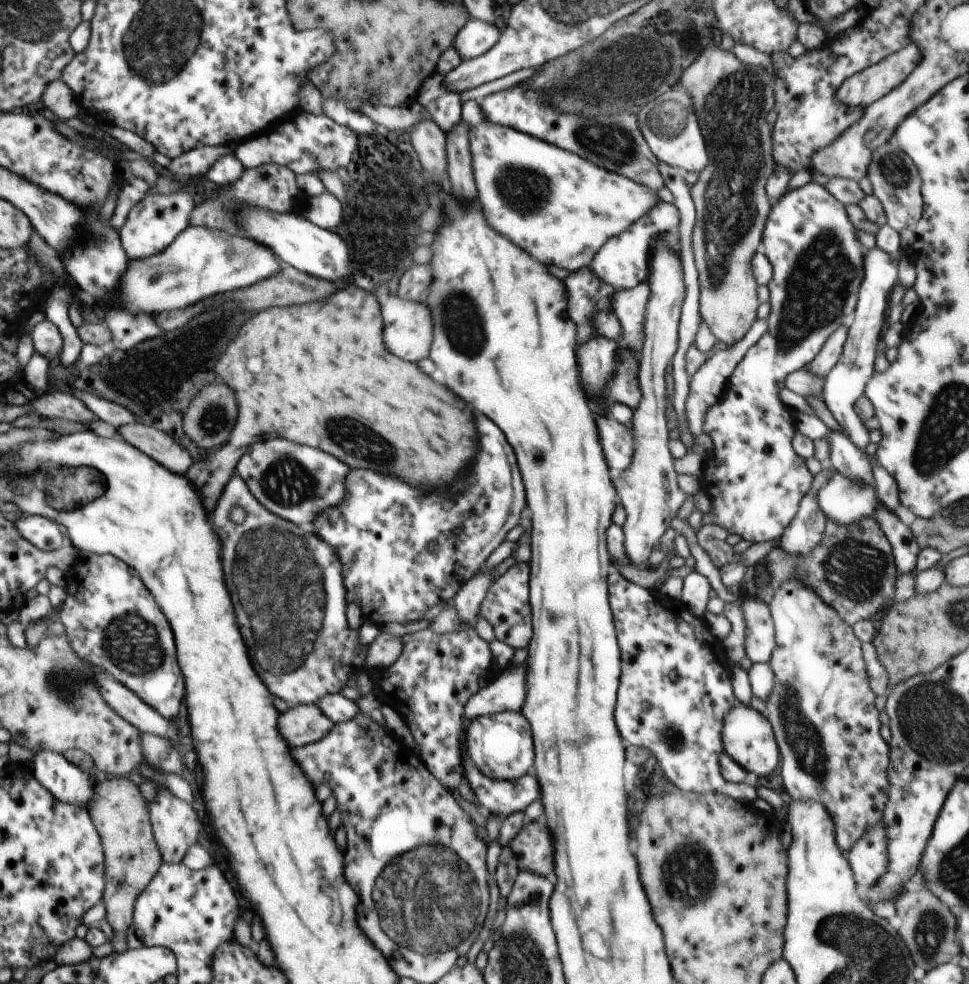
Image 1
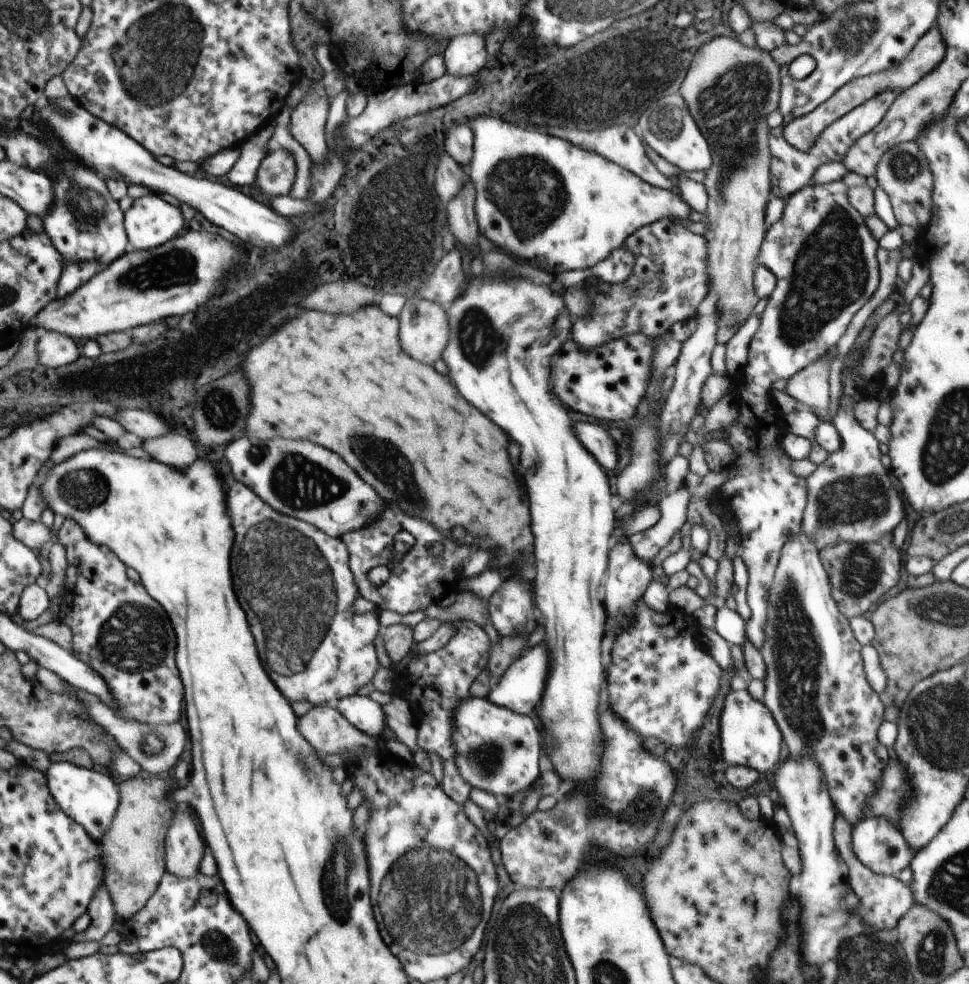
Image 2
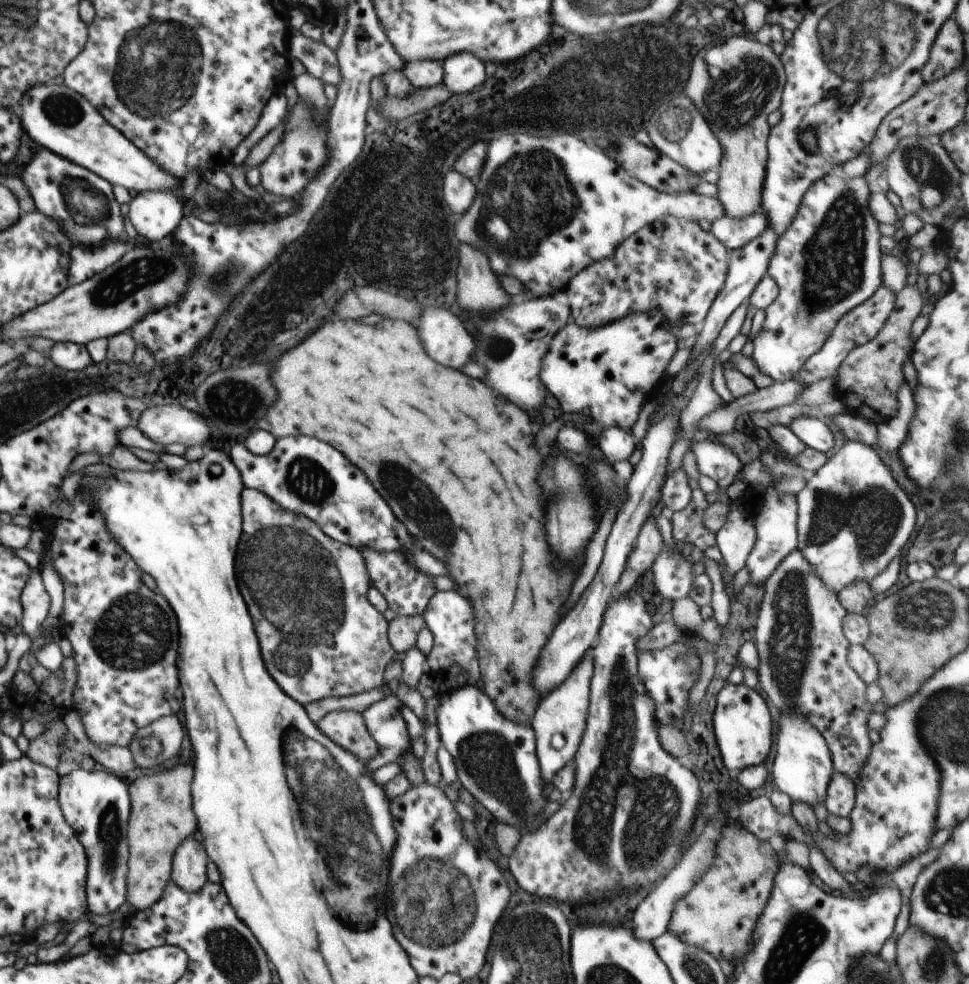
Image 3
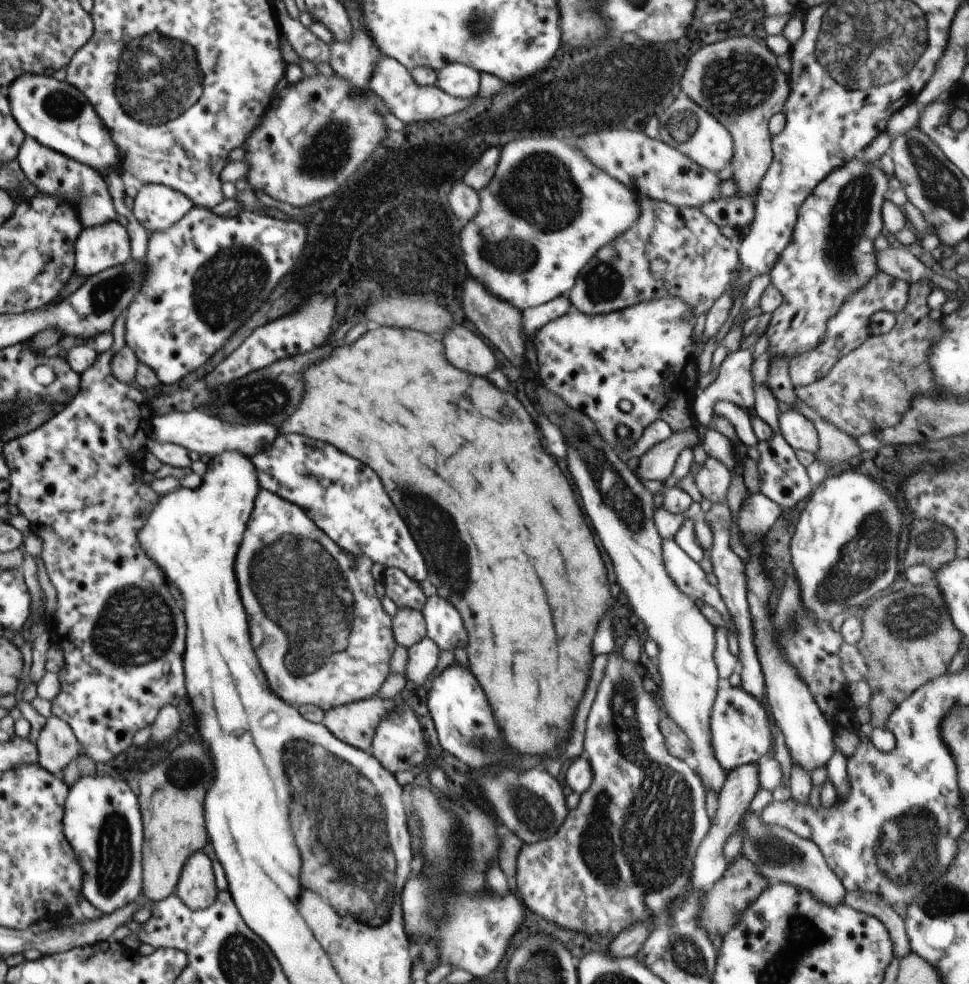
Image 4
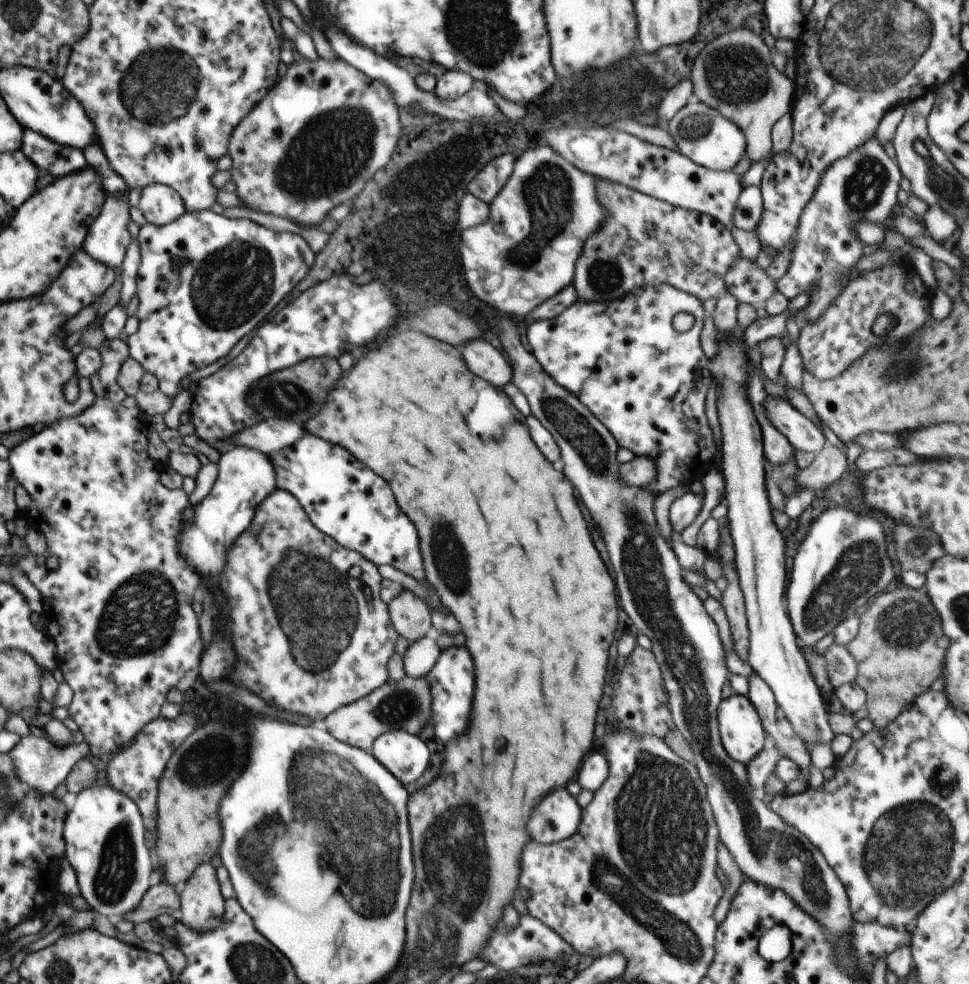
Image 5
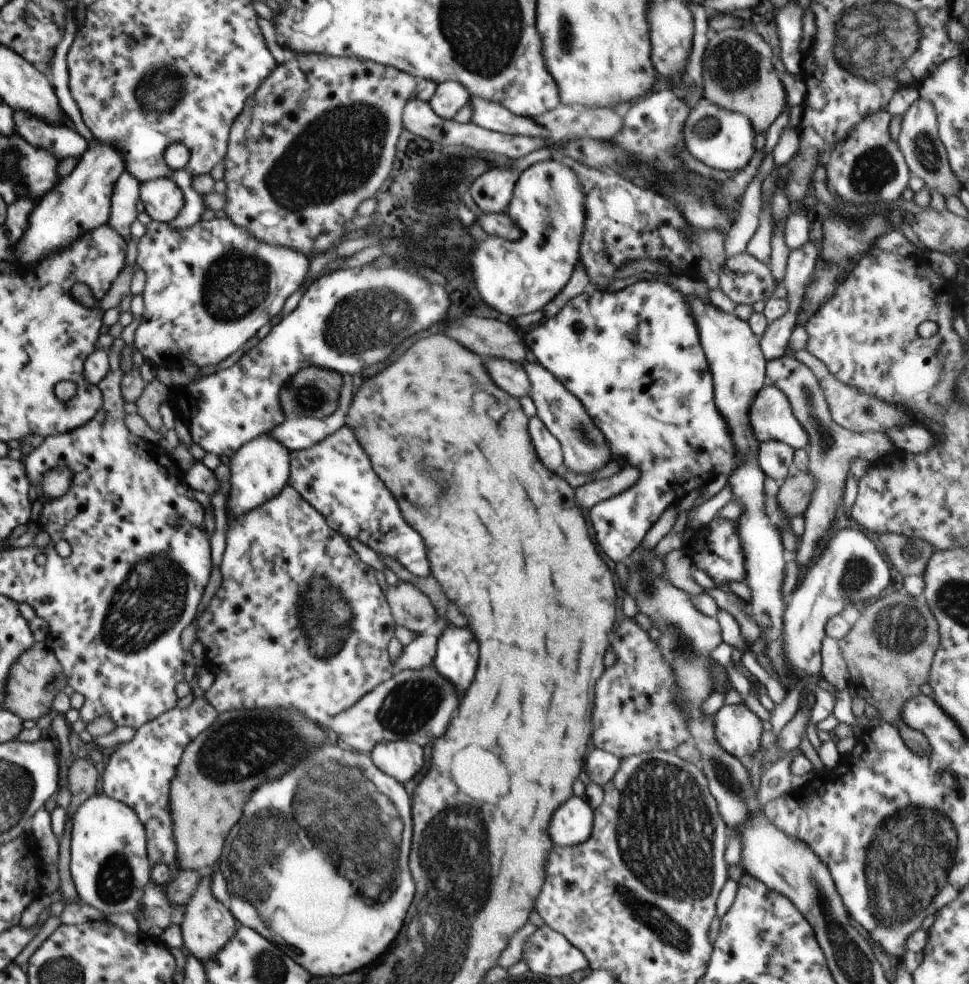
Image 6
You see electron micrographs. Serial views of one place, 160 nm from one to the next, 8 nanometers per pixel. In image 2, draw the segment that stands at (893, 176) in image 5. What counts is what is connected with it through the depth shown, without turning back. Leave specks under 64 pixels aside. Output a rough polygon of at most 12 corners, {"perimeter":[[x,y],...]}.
{"perimeter":[[843,181],[786,200],[742,392],[834,351],[878,288]]}

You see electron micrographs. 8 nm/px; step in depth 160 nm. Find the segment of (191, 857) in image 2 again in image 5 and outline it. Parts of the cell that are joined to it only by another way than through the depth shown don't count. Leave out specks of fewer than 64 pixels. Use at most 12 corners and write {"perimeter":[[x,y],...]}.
{"perimeter":[[198,865],[179,894],[178,920],[216,929],[225,898],[215,866]]}

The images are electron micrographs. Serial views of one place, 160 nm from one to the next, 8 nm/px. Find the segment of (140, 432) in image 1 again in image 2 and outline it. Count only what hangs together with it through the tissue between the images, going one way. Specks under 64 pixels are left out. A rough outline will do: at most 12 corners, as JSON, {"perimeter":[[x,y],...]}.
{"perimeter":[[178,433],[146,439],[152,459],[180,470],[198,457],[191,439]]}

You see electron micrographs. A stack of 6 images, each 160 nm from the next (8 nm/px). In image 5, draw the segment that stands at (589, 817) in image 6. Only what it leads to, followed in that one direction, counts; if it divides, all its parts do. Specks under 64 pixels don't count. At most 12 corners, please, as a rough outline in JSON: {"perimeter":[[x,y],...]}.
{"perimeter":[[554,790],[532,812],[528,832],[552,844],[578,832],[582,810]]}

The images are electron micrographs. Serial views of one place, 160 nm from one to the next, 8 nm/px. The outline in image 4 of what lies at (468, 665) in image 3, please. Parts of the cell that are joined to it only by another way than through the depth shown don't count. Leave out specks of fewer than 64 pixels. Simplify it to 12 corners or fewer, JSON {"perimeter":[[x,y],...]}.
{"perimeter":[[436,594],[421,611],[440,651],[466,646],[461,614]]}

